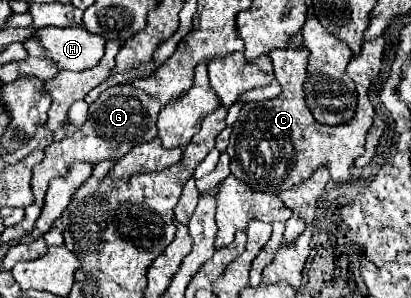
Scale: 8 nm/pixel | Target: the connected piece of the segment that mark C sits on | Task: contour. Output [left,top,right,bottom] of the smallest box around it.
[227,38,385,192]

